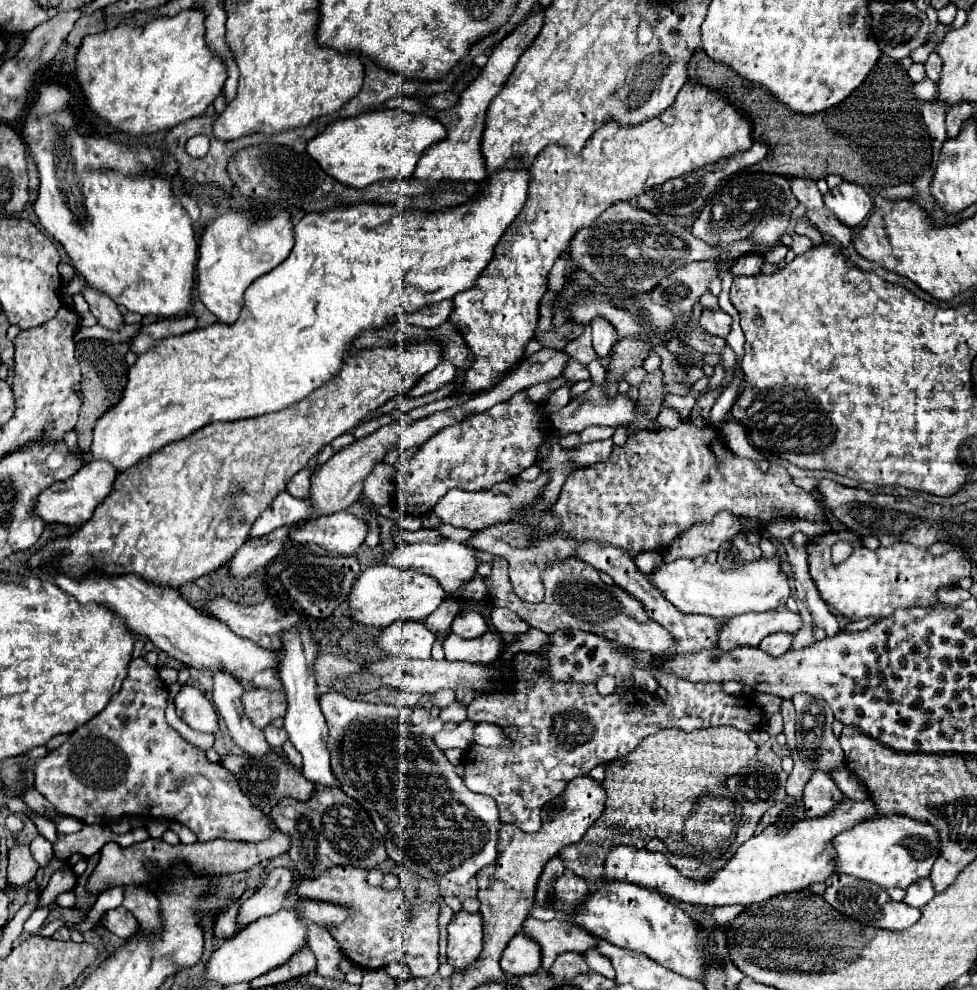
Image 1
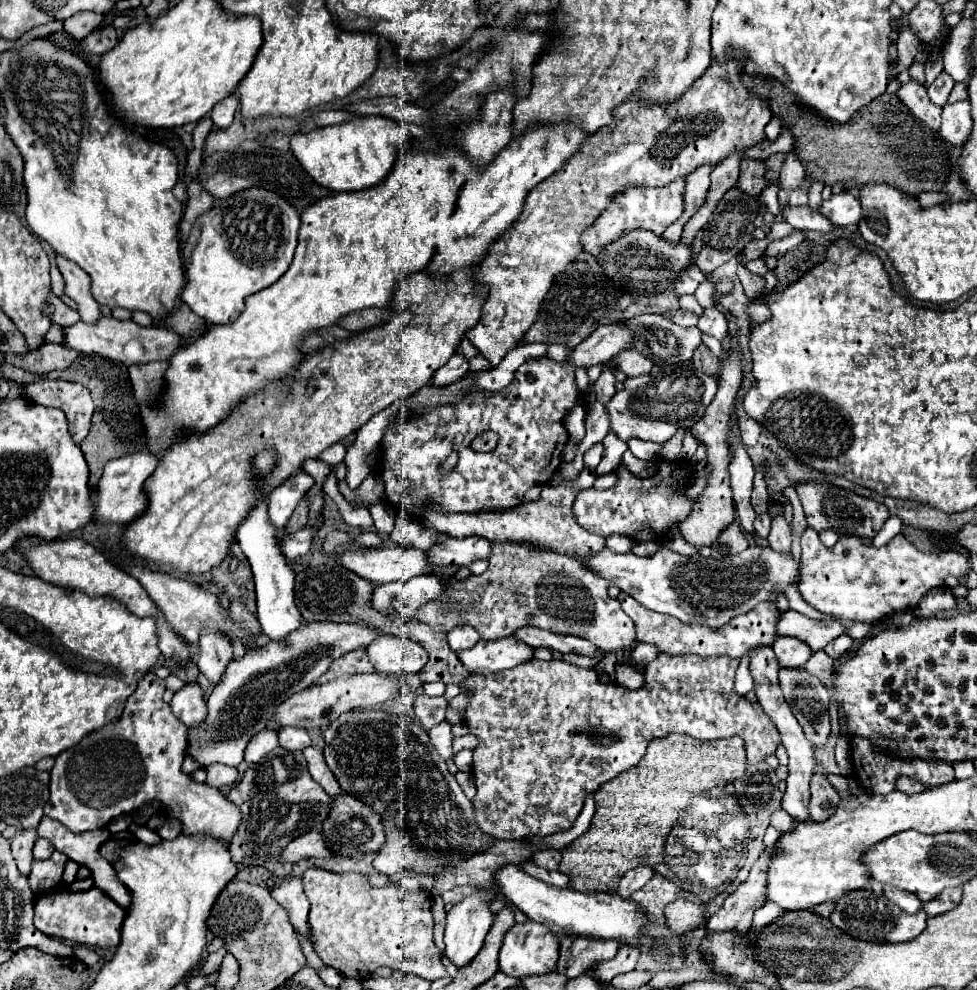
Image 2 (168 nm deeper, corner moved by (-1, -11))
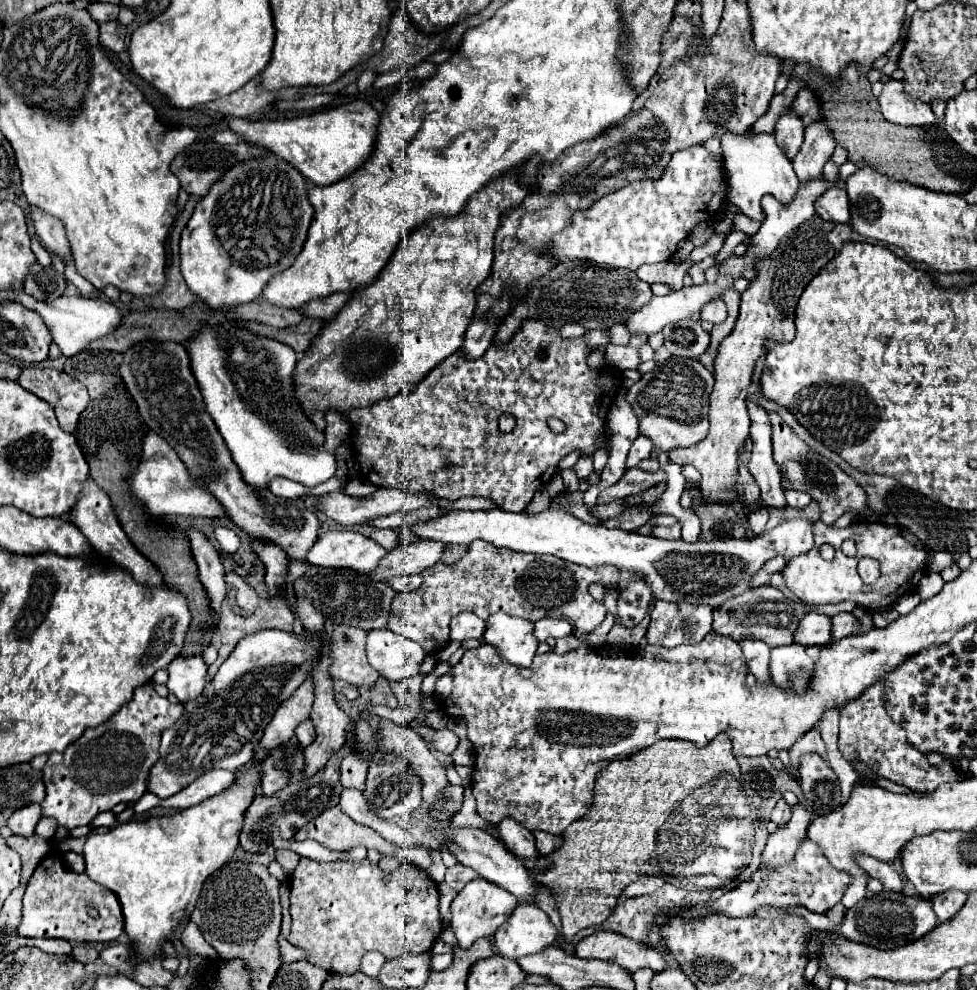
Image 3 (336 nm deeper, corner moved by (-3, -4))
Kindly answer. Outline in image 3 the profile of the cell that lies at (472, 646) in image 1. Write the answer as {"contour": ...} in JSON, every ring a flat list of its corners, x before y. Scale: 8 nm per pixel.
{"contour":[[497,613,487,619,483,643,497,649,497,655,519,667,529,667,537,653,537,639,533,637,533,623]]}

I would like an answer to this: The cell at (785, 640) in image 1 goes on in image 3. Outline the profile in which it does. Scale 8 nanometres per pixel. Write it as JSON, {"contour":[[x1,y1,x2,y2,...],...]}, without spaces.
{"contour":[[807,613,795,633,793,633,793,641,803,645,803,647,813,647,813,645,827,645,831,641,831,633,829,633,829,617,827,615,819,615,819,613]]}

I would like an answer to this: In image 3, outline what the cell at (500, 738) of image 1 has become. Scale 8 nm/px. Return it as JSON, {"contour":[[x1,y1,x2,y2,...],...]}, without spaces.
{"contour":[[449,729,435,731,435,735,433,735,433,745,435,745,435,749,437,749,437,751,443,751,443,753,447,753,447,755,453,753,453,749,457,747,457,743,459,743,459,737,457,737,453,731,449,731]]}

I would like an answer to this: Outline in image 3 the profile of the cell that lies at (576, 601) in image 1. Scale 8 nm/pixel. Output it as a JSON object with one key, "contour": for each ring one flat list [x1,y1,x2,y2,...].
{"contour":[[473,541,469,551,455,565,439,561,421,575,423,583,417,591,399,593,395,597,387,627,421,643,427,653,437,649,433,641,441,643,441,647,447,643,449,621,463,611,471,611,483,621,499,611,531,623,543,617,565,619,573,625,577,637,583,637,595,631,605,619,605,605,591,597,589,585,601,583,605,587,615,587,619,583,619,569,589,569,561,561,553,555,537,557,531,553,499,549,487,541]]}

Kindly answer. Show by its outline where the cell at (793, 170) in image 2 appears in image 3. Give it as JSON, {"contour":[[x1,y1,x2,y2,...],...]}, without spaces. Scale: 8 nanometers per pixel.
{"contour":[[789,109,783,111,781,119,777,121,775,125,775,139,777,139,777,145,779,149,789,157,793,159,799,149,801,149,801,143,803,143,803,125,801,125,801,119,791,113]]}

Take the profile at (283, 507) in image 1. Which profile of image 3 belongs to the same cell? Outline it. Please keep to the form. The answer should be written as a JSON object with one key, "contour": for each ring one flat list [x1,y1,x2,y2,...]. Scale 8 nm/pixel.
{"contour":[[275,477,273,481,271,481,271,485,269,485,269,491,273,493,273,495,277,495,277,497,283,497,283,499,301,499,301,497,305,497,305,495,309,495,311,491,315,493,315,495,323,495,323,487,319,485,319,487,305,487,305,485,301,485,301,483,297,483,297,481,291,481,291,479,283,479,283,477]]}

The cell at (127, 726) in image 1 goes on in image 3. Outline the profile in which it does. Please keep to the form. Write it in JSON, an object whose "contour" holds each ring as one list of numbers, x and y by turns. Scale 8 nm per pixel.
{"contour":[[153,681,139,685,133,699,109,721,85,729,63,753,49,755,43,769,47,789,45,801,41,803,43,817,55,819,61,827,75,829,89,825,99,813,111,811,119,803,137,801,147,791,149,773,159,761,161,733,175,725,183,713,183,705,171,705,155,693]]}

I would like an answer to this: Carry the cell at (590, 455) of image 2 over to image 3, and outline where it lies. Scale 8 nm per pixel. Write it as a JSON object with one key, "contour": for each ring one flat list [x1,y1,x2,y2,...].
{"contour":[[581,457,573,469,579,479,587,479,587,475,593,471,593,457]]}

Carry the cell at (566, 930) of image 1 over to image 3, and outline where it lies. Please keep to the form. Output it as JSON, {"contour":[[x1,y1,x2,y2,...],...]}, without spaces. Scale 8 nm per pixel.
{"contour":[[597,931,589,937,583,937,575,945,575,955,581,959,609,961,629,971,651,967,659,973,661,969,665,969,665,959,659,949,637,943,627,937,617,937,617,933,613,931]]}

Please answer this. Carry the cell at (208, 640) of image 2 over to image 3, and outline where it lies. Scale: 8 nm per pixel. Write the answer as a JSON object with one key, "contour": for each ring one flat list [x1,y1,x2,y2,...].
{"contour":[[191,531,189,541,191,541,193,557,197,561,199,581,209,595,209,605,211,605,213,613,219,617,221,615,221,603,223,603,227,593,224,581,225,569,221,557,215,551,215,547,207,541,207,537,201,535,199,531]]}

